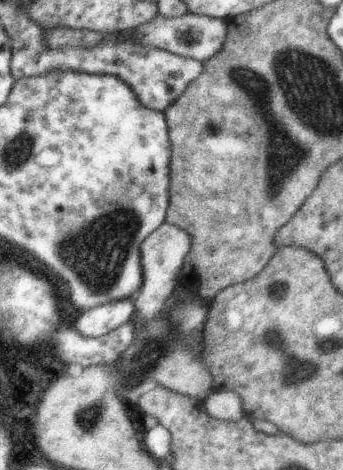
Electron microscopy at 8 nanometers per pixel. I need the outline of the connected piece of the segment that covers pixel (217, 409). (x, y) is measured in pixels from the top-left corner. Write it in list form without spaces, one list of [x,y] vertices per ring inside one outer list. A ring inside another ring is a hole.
[[[214,388],[205,399],[205,411],[218,421],[233,421],[245,415],[243,398],[237,390]]]

